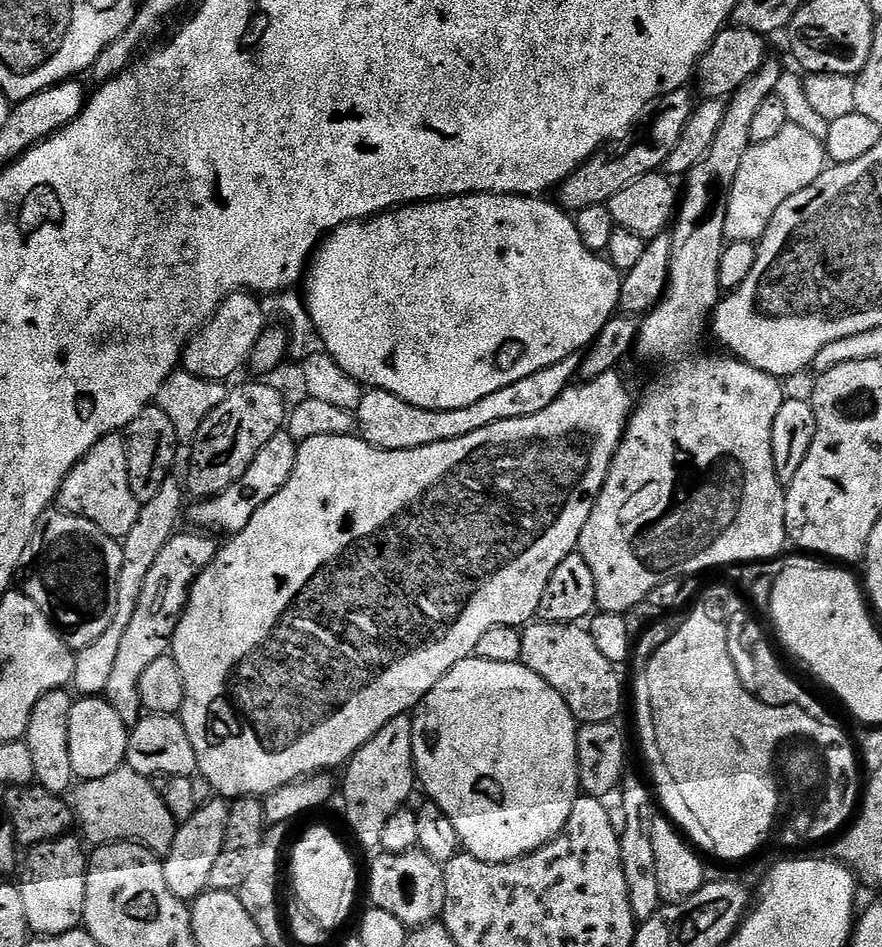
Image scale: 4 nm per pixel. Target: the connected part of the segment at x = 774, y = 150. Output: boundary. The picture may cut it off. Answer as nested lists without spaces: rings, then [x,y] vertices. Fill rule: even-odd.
[[[790,122],[770,142],[753,144],[738,166],[738,174],[732,183],[726,206],[725,241],[756,244],[766,234],[770,218],[786,198],[794,198],[798,190],[806,190],[814,178],[823,174],[826,167],[826,144],[808,128]]]

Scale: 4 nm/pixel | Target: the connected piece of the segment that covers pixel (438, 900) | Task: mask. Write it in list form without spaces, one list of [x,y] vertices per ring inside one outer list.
[[[419,850],[410,852],[379,853],[380,857],[368,868],[368,888],[372,891],[371,903],[375,907],[394,914],[409,930],[420,928],[424,924],[439,921],[444,915],[446,886],[444,870]]]

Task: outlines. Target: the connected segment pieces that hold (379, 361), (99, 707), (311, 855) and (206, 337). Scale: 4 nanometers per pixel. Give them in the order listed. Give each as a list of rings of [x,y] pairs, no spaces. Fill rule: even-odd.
[[[474,192],[471,196],[446,196],[443,200],[421,200],[418,204],[405,204],[394,208],[390,212],[382,212],[379,216],[370,216],[366,220],[352,220],[349,224],[338,226],[321,240],[319,247],[312,254],[312,259],[306,269],[306,279],[303,281],[302,299],[307,305],[310,318],[316,327],[316,333],[324,343],[324,352],[332,357],[334,363],[342,368],[361,386],[369,389],[381,388],[383,392],[394,394],[406,402],[410,402],[419,408],[426,410],[462,410],[462,406],[474,406],[474,402],[479,402],[481,398],[486,398],[486,394],[494,394],[494,390],[502,390],[502,386],[510,386],[522,378],[530,378],[538,370],[546,370],[546,366],[554,366],[554,362],[562,362],[567,356],[575,356],[583,353],[591,345],[592,341],[606,326],[606,322],[617,315],[620,306],[620,281],[622,274],[603,255],[591,252],[582,242],[582,238],[576,229],[576,221],[559,203],[552,204],[548,198],[537,198],[534,196],[495,196],[493,192]]]
[[[100,696],[77,699],[70,710],[70,766],[77,781],[106,778],[114,770],[125,767],[128,759],[130,728],[118,718],[114,706]]]
[[[312,828],[292,848],[292,888],[295,899],[314,917],[320,925],[329,930],[340,928],[352,916],[356,904],[356,864],[348,848],[328,828]]]
[[[231,292],[185,346],[183,371],[194,374],[194,378],[228,382],[240,367],[248,364],[248,358],[265,327],[266,319],[259,299],[250,292]]]

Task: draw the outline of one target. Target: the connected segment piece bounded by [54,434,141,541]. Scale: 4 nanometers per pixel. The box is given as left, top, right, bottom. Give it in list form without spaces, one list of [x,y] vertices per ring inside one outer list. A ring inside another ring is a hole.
[[[113,434],[103,436],[93,448],[68,471],[66,478],[60,484],[60,489],[54,501],[55,507],[62,512],[69,512],[78,518],[86,518],[86,522],[94,522],[102,534],[113,536],[118,541],[123,541],[126,534],[134,527],[134,522],[138,522],[140,513],[140,501],[134,498],[130,490],[130,474],[126,466],[126,442],[123,435]]]

